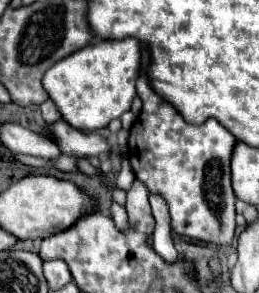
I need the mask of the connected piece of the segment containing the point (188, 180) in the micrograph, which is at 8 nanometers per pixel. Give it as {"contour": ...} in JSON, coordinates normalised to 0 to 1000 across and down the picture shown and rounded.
{"contour":[[[564,263],[525,276],[556,386],[533,392],[502,447],[502,556],[517,597],[556,618],[579,659],[618,659],[649,686],[664,782],[826,836],[888,836],[911,788],[903,652],[888,631],[888,529],[911,488],[865,427],[811,406],[780,427],[734,427],[687,399],[672,358],[641,358],[564,290]]]}

